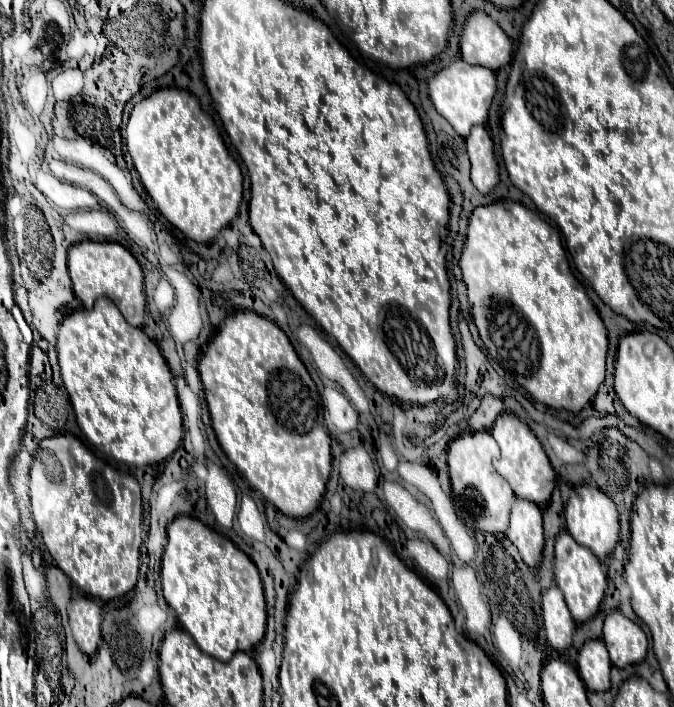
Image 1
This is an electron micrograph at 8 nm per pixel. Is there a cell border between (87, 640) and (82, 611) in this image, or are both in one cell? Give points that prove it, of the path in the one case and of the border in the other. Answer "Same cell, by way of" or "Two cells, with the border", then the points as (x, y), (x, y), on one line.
Same cell, by way of (94, 627)

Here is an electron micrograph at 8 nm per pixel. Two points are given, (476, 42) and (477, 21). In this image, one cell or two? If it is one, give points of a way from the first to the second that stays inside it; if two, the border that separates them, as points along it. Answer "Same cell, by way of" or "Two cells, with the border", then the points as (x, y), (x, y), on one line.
Same cell, by way of (480, 40)

